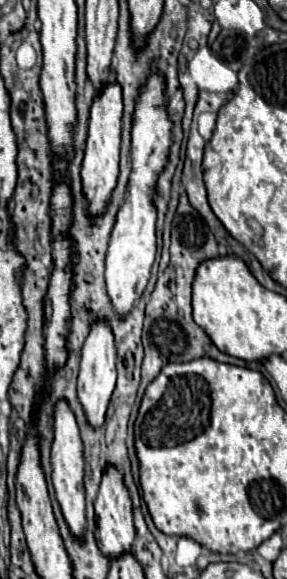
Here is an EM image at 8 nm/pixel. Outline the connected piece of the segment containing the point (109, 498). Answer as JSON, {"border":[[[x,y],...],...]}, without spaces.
{"border":[[[107,467],[101,479],[99,495],[95,499],[95,515],[97,515],[97,529],[95,529],[95,539],[99,551],[107,559],[115,559],[123,553],[131,551],[133,539],[135,539],[135,527],[133,527],[133,513],[131,513],[131,497],[129,491],[123,483],[121,473],[115,467]]]}

